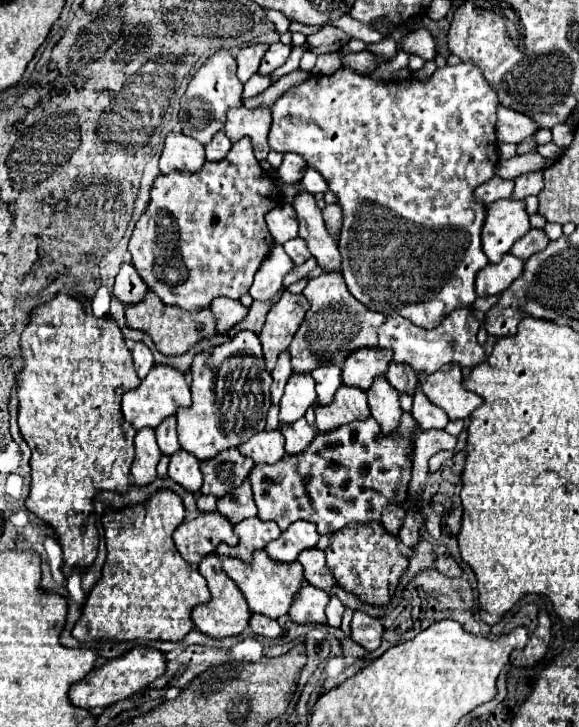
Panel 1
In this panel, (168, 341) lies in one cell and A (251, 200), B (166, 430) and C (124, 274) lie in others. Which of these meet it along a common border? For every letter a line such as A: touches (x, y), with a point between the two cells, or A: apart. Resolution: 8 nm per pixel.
A: touches (174, 304)
B: apart
C: touches (138, 300)

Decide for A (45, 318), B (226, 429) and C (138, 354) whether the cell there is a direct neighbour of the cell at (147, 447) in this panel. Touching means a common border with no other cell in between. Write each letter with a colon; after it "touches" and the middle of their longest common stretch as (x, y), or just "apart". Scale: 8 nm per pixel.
A: touches (133, 457)
B: apart
C: apart

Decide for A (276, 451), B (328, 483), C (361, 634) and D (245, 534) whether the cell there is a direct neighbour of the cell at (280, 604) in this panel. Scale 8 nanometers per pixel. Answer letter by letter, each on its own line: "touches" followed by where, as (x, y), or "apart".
A: apart
B: apart
C: apart
D: touches (242, 558)

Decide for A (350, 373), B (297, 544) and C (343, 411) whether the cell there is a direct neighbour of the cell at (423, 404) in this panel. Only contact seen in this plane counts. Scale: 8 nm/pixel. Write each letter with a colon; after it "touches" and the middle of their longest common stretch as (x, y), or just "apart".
A: apart
B: apart
C: apart

